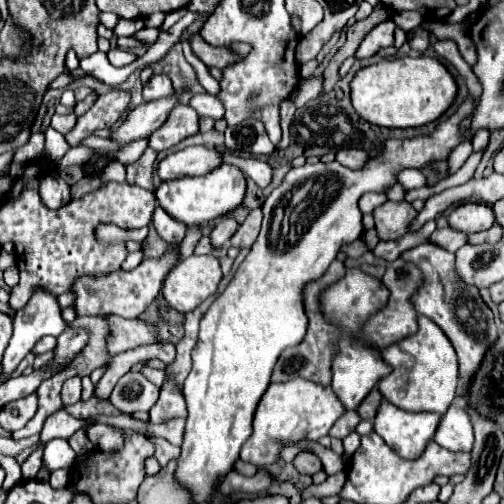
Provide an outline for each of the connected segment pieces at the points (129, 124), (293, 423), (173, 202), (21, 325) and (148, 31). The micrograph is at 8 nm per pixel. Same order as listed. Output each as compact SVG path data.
M174 94L172 98L144 102L142 106L128 112L126 120L116 130L112 130L112 138L118 140L120 144L126 144L130 140L150 136L156 128L160 128L160 124L164 124L170 110L178 104L180 104L178 94Z
M294 378L280 384L270 384L264 392L256 414L254 414L254 434L242 446L240 458L258 466L268 468L272 462L278 460L282 450L280 442L294 442L294 440L318 440L328 434L334 422L344 414L340 400L336 400L330 386L320 386L304 378Z
M222 164L206 176L194 176L194 178L188 176L188 178L180 178L180 180L162 182L160 188L156 190L158 204L174 220L180 220L182 224L188 224L188 228L208 224L214 218L220 218L220 216L226 216L226 214L234 212L244 202L244 196L246 196L246 178L232 164Z
M36 286L30 302L24 308L16 310L14 334L2 358L4 372L12 372L42 336L58 336L66 328L68 324L60 316L58 296L52 296L46 288Z
M144 26L140 32L132 34L132 38L134 38L134 40L138 40L138 42L142 42L142 44L146 44L146 46L150 46L150 44L154 44L154 42L156 42L158 34L160 34L160 32L158 32L156 28L148 28L148 26Z

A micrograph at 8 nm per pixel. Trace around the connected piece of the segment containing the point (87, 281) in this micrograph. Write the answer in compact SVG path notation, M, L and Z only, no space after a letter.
M178 250L162 256L162 258L150 258L150 260L142 260L138 268L130 270L130 272L122 272L116 270L104 278L80 278L74 284L74 292L76 292L76 312L78 314L118 314L122 318L138 318L156 298L156 294L160 292L160 282L164 280L164 276L168 274L168 270L178 262Z

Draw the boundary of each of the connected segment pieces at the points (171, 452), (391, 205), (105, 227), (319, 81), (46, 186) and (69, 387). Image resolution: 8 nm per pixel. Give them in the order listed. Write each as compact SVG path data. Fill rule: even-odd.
M148 438L150 444L154 444L156 452L154 452L154 458L160 462L160 466L166 466L170 458L178 458L180 454L180 448L178 446L172 446L168 440L164 438Z
M386 202L374 210L374 222L380 240L396 240L410 232L412 220L418 216L408 202Z
M100 224L96 228L96 238L104 244L114 244L114 242L128 242L128 240L136 240L142 242L148 234L148 228L138 228L138 230L124 230L118 228L116 224Z
M316 76L314 78L307 79L301 86L298 88L298 96L293 100L296 108L301 108L312 98L316 98L323 89L324 76Z
M47 175L40 182L40 198L48 208L60 208L70 200L70 186L61 177Z
M72 376L70 380L64 382L62 386L62 402L68 406L68 404L74 404L80 400L80 392L82 392L82 378L80 376Z

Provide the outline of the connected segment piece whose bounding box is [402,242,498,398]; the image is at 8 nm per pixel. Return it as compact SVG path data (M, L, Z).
M424 242L412 250L406 250L402 258L408 262L414 262L424 272L424 284L412 300L414 300L418 314L428 316L450 338L458 354L458 362L460 362L458 396L462 398L464 392L468 392L468 382L472 382L472 376L476 368L480 368L480 362L484 360L488 348L494 344L494 340L498 340L498 328L494 324L492 310L486 306L486 302L480 298L474 286L466 286L456 280L454 254L450 254L444 248L438 248L438 244Z

